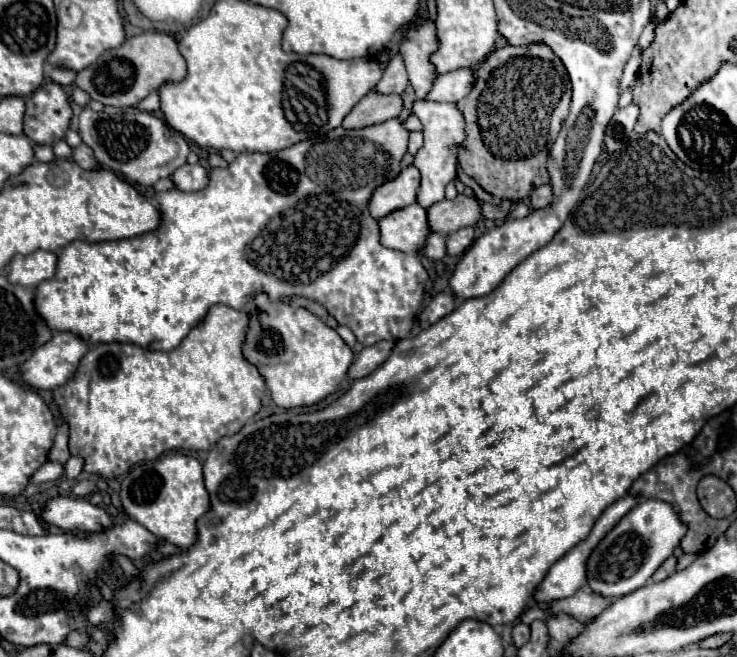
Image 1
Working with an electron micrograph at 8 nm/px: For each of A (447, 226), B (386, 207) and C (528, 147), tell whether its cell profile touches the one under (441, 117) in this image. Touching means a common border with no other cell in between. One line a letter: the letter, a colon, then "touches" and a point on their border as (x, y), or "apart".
A: touches (435, 202)
B: touches (419, 180)
C: touches (463, 131)

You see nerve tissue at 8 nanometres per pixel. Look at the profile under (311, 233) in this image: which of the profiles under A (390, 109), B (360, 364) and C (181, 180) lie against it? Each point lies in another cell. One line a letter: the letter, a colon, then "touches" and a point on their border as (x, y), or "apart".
A: touches (367, 126)
B: touches (380, 340)
C: touches (195, 190)

